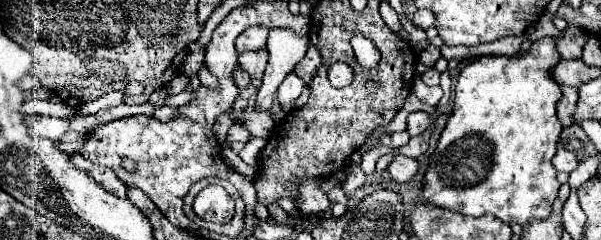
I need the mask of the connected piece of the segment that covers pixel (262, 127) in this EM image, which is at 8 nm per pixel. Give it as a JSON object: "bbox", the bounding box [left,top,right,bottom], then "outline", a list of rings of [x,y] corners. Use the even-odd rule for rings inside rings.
{"bbox":[232,111,274,137],"outline":[[[240,111],[240,113],[232,113],[234,121],[236,119],[244,119],[244,123],[248,123],[248,131],[252,135],[264,135],[268,137],[272,127],[274,127],[274,119],[270,113],[258,113],[258,111]]]}

